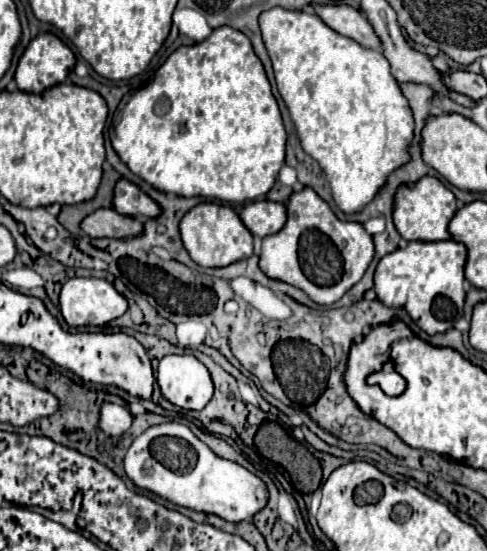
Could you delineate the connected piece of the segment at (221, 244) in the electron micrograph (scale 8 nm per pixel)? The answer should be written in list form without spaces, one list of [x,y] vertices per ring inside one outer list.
[[[200,202],[192,210],[188,210],[180,220],[180,236],[190,258],[200,266],[208,266],[208,268],[228,266],[252,254],[250,230],[242,224],[242,220],[232,208],[216,202]]]

